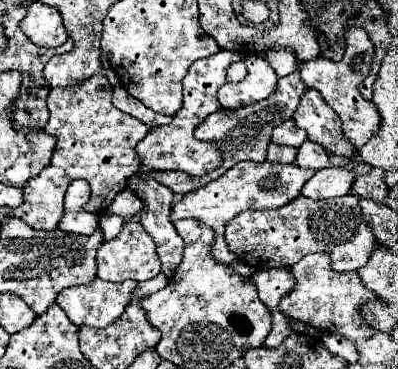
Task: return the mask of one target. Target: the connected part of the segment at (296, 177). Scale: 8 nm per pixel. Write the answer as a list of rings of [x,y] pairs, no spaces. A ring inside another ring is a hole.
[[[238,162],[232,170],[222,174],[220,178],[208,182],[206,186],[182,196],[176,206],[172,206],[172,222],[182,218],[194,218],[204,222],[216,232],[216,244],[214,244],[214,258],[232,264],[238,260],[234,252],[230,252],[226,240],[224,240],[224,226],[228,220],[232,220],[242,210],[270,210],[270,208],[282,208],[284,204],[292,202],[296,196],[300,196],[302,186],[308,178],[314,176],[314,170],[302,170],[294,164],[254,164],[254,162]]]

